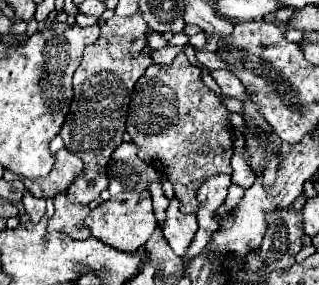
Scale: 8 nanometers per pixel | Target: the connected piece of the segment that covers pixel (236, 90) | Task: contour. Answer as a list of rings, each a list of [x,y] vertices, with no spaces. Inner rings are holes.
[[[216,69],[216,71],[212,71],[212,77],[220,85],[224,95],[230,95],[230,97],[236,97],[236,99],[240,99],[240,95],[246,95],[244,85],[240,83],[240,79],[232,71]]]

